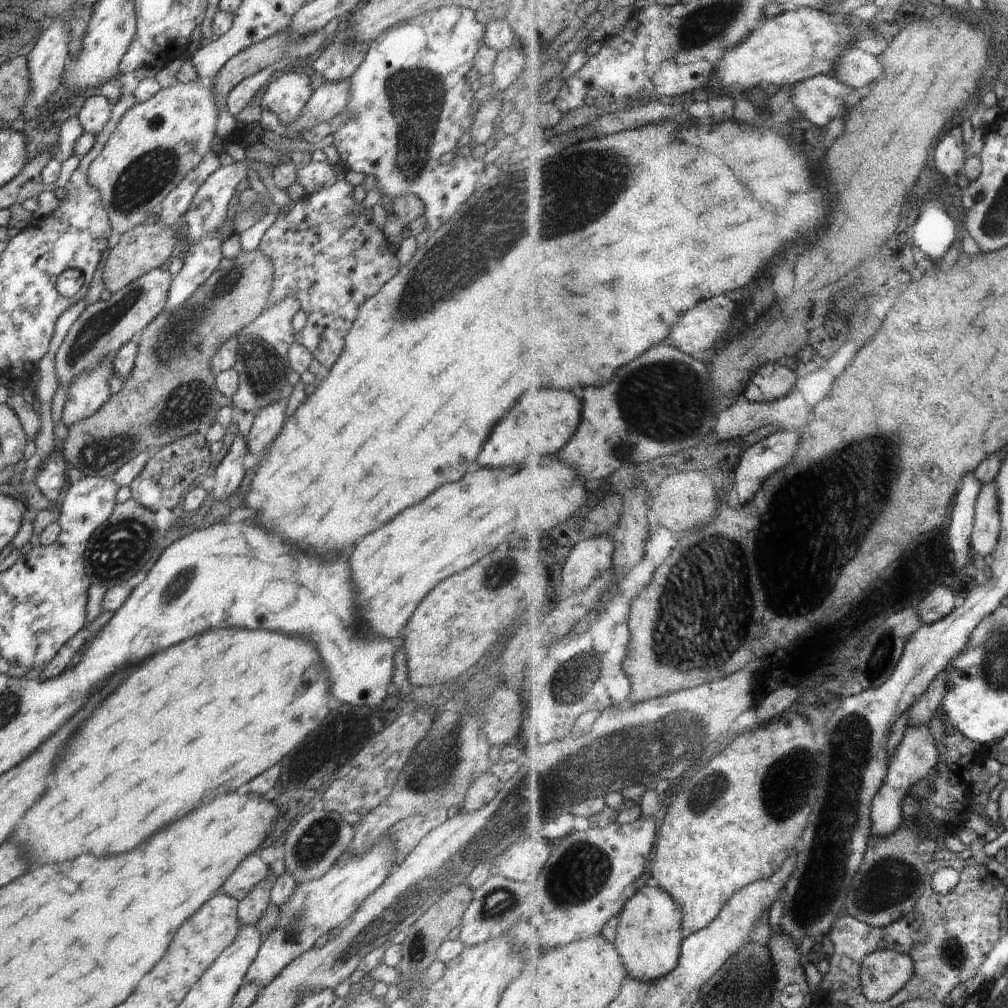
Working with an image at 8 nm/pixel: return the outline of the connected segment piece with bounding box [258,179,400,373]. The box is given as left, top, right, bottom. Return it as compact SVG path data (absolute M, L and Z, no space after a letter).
M341 179L336 181L328 188L322 189L317 193L309 193L308 195L303 196L301 200L297 200L297 202L295 202L293 210L290 210L284 218L277 218L275 222L264 232L258 246L258 250L260 250L262 254L265 254L271 260L274 269L272 286L267 298L267 306L274 306L281 300L288 297L295 297L298 299L301 309L306 313L307 321L304 328L295 333L295 342L310 351L310 354L312 354L312 356L316 358L318 362L320 362L324 373L328 372L333 367L333 364L338 360L338 357L344 348L346 333L350 330L350 327L356 320L360 305L363 302L366 302L366 300L368 300L371 296L378 294L378 292L380 292L380 288L382 288L382 285L386 284L389 280L392 280L392 278L398 274L400 269L400 264L396 258L397 256L391 252L391 240L384 236L383 230L381 230L379 226L376 225L376 223L374 223L372 220L371 209L365 209L360 202L357 202L357 200L354 198L357 190L358 189L350 185L348 181Z

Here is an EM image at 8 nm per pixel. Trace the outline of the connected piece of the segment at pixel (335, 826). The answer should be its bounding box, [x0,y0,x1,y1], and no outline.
[285,806,355,885]

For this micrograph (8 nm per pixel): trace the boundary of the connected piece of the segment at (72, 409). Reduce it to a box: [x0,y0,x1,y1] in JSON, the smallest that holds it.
[61,356,113,428]

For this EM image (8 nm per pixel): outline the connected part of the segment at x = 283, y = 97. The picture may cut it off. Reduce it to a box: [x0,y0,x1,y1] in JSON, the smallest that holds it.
[262,71,312,126]

